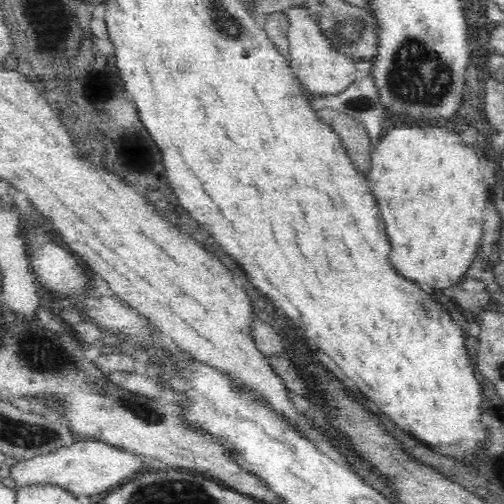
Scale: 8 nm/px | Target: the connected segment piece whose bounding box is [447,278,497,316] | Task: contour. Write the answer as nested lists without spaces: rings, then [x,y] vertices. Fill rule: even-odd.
[[[473,278],[465,279],[457,287],[448,288],[447,293],[453,297],[454,302],[468,316],[476,315],[482,311],[478,310],[480,306],[486,306],[488,303],[497,303],[490,298],[490,293],[486,291],[486,285],[480,280]]]

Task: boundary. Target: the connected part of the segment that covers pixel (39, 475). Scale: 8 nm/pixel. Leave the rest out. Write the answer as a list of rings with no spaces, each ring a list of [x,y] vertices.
[[[87,439],[78,441],[70,447],[62,447],[42,456],[35,456],[30,460],[17,461],[10,468],[10,477],[17,484],[17,489],[48,484],[62,487],[79,499],[96,500],[96,494],[103,496],[109,488],[122,484],[134,472],[138,472],[138,468],[144,468],[146,466],[144,462],[154,462],[154,460],[119,446]]]

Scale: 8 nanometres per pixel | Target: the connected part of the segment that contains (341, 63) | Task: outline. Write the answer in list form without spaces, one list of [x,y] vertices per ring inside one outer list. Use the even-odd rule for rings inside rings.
[[[314,4],[308,7],[292,5],[285,10],[289,22],[289,65],[295,80],[310,96],[338,95],[356,78],[356,64],[351,56],[338,52],[323,38],[322,30],[316,22]]]

